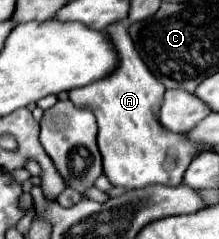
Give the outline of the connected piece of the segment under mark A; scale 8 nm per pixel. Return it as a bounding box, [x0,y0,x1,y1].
[70,21,202,189]

